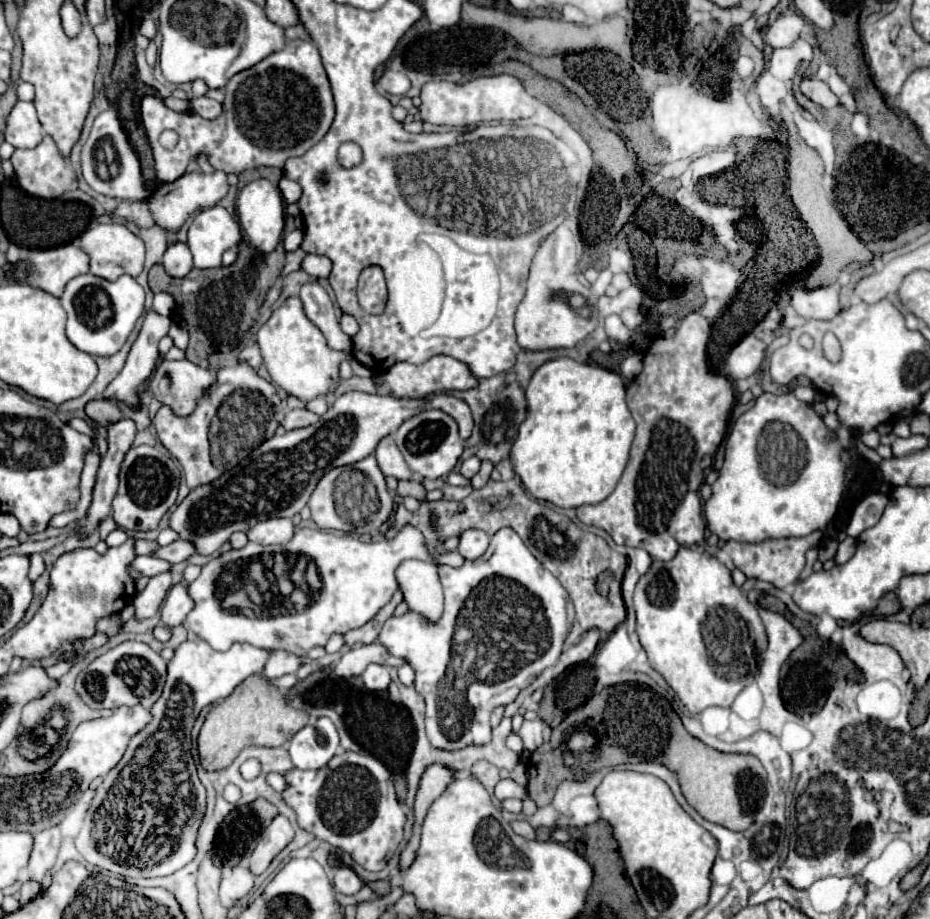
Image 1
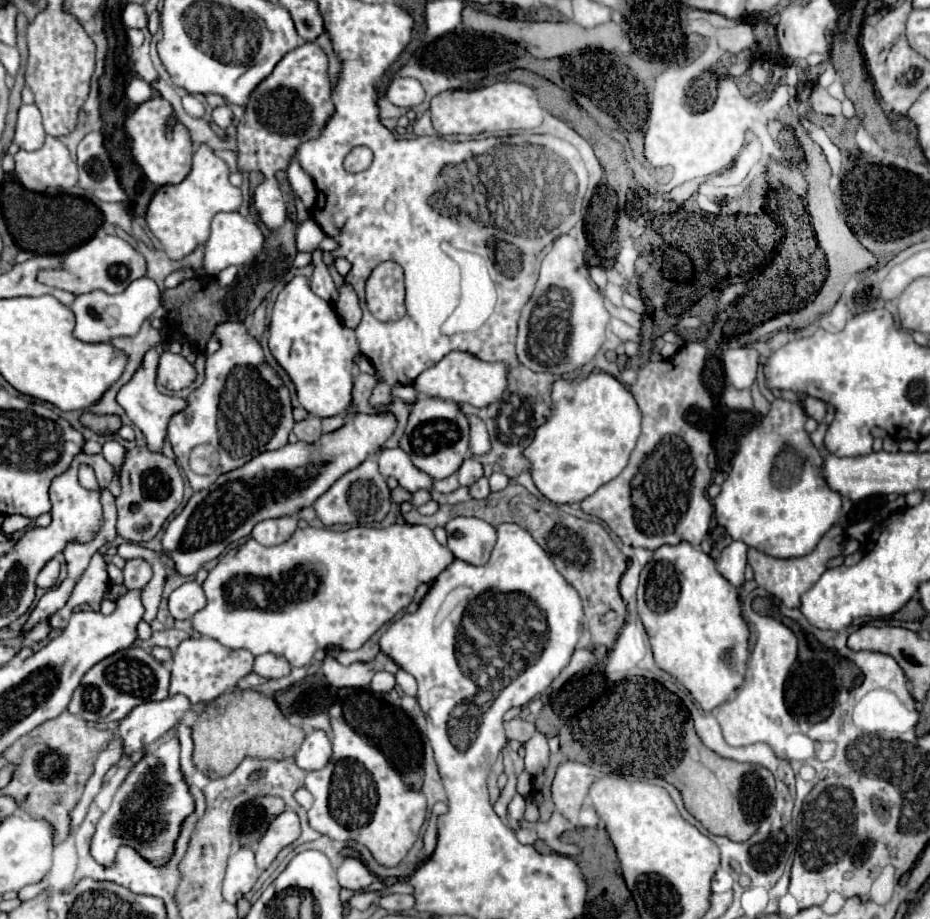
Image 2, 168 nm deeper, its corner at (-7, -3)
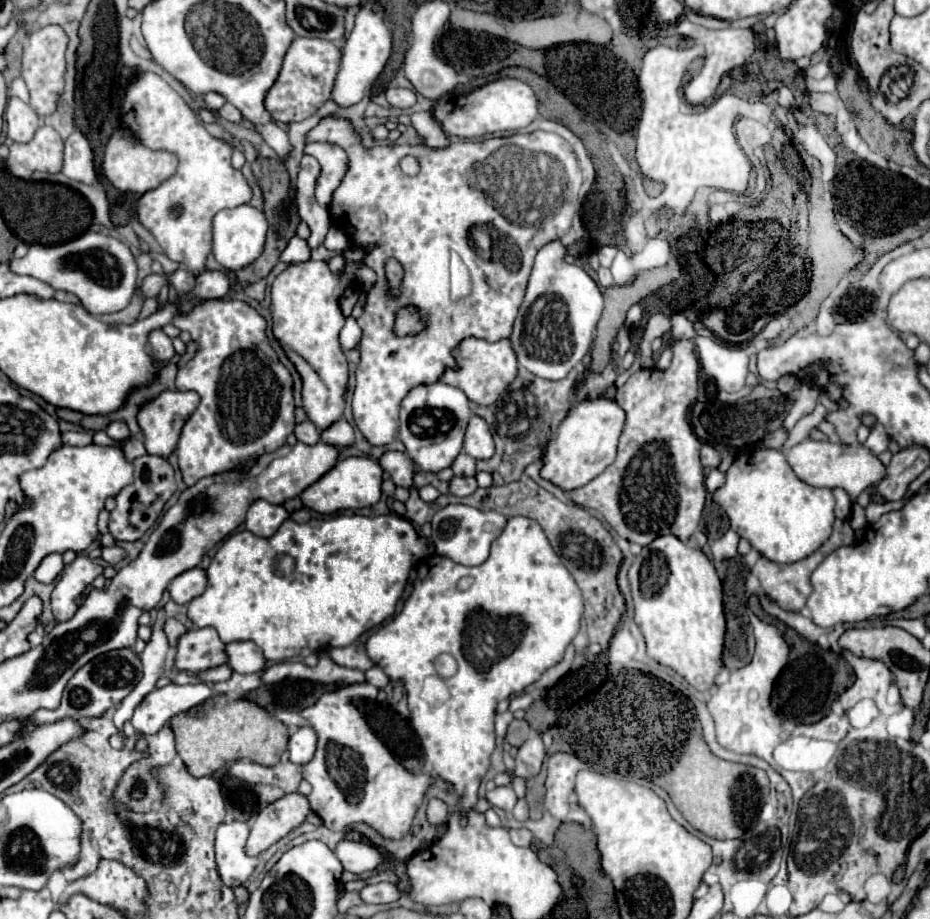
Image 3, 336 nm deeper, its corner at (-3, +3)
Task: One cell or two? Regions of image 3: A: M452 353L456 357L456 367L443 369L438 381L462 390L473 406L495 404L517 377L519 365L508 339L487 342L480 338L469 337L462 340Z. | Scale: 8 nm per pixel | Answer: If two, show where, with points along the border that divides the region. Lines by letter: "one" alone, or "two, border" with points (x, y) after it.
A: one

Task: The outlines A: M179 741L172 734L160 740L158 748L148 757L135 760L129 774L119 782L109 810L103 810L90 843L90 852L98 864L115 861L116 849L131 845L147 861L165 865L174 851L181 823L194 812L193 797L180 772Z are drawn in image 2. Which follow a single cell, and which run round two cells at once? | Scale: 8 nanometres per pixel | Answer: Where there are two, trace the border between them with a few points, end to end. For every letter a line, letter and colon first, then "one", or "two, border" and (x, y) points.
A: one

